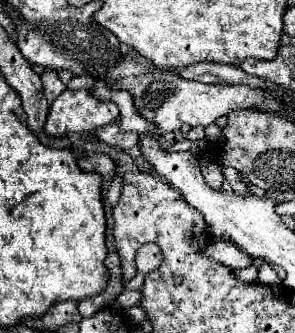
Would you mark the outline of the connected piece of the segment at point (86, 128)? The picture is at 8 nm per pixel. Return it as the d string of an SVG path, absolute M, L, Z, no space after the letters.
M88 89L64 91L52 105L44 125L50 137L62 137L66 133L92 133L98 127L110 125L118 117L114 103L98 101Z

